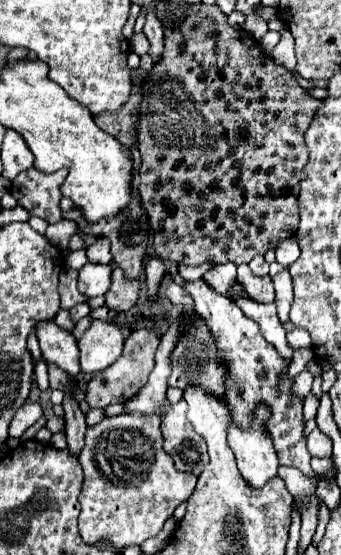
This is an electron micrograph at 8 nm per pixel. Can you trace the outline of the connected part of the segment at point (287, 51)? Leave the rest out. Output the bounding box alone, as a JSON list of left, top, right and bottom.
[259,24,297,71]

